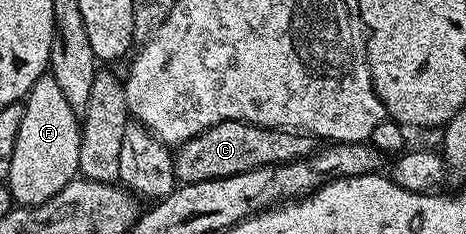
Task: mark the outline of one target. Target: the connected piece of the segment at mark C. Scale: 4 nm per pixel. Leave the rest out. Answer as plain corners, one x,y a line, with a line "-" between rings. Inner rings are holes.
226,119
224,123
213,125
208,131
203,131
197,137
178,144
174,148
175,177
180,184
220,179
265,165
305,159
315,154
316,150
317,140
314,135
305,135
302,131
284,131
281,127
258,127
255,123
238,123
232,119

